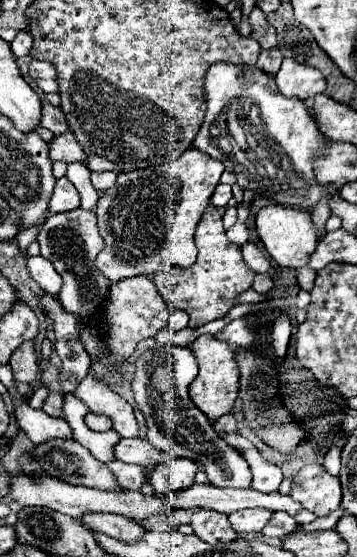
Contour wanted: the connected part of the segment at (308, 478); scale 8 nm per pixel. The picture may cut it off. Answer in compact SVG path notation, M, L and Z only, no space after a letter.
M307 464L293 478L291 498L315 516L327 516L341 506L341 482L321 464Z

